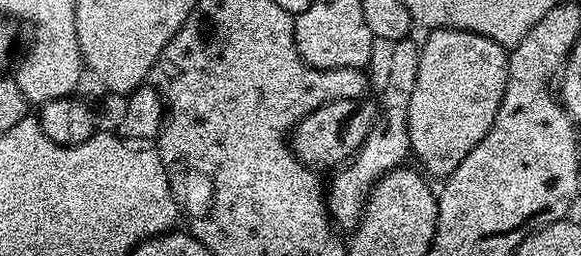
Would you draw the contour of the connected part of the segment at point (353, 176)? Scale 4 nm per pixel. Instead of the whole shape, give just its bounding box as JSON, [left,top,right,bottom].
[327,36,421,232]

